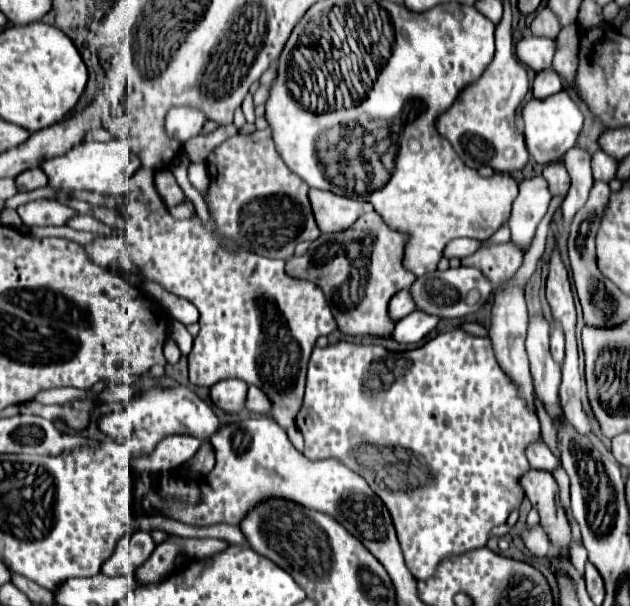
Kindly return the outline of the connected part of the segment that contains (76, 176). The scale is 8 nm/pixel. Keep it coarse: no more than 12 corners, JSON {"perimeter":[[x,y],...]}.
{"perimeter":[[127,139],[85,141],[41,167],[53,189],[129,193]]}

